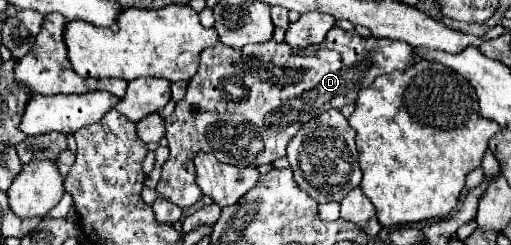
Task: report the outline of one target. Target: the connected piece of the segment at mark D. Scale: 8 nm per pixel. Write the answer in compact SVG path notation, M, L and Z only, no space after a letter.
M333 27L325 41L323 43L317 43L313 47L307 47L307 49L297 49L293 51L293 47L285 47L285 43L275 43L275 41L269 41L269 43L261 43L261 45L245 45L241 49L231 49L231 47L225 47L223 43L217 43L215 47L209 47L201 53L201 65L199 65L199 71L197 75L189 81L187 85L187 93L185 97L175 105L175 111L165 119L165 137L169 141L169 159L165 161L163 165L163 171L161 171L161 178L157 183L157 193L161 197L167 197L171 199L173 203L177 203L179 207L191 207L195 205L203 193L201 189L197 187L195 183L195 171L193 171L193 155L197 155L197 151L209 151L213 153L219 161L223 163L231 163L231 165L239 165L239 167L259 167L263 163L273 163L275 159L279 157L285 157L285 149L287 149L287 143L291 141L291 137L299 131L299 127L305 123L305 121L311 121L313 117L321 115L321 111L327 111L327 109L341 109L343 105L347 103L355 103L357 99L357 93L365 87L369 87L373 83L375 77L379 75L385 75L385 73L393 73L393 71L405 71L409 69L411 65L415 63L415 53L413 53L413 47L407 45L407 43L397 43L397 41L391 41L391 39L363 39L359 37L357 33L347 33L347 31L341 31L339 27Z

